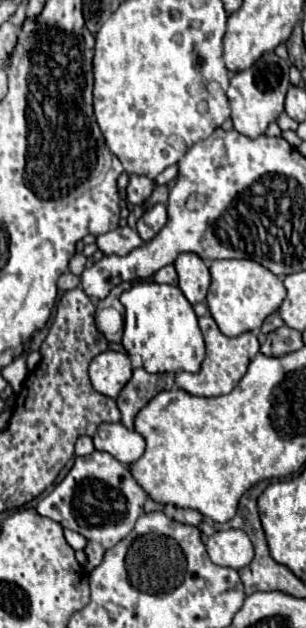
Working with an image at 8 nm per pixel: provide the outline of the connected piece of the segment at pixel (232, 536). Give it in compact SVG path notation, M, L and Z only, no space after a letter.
M240 529L216 531L212 537L208 537L206 549L212 563L222 567L232 567L232 569L246 567L254 557L252 543L248 535Z

